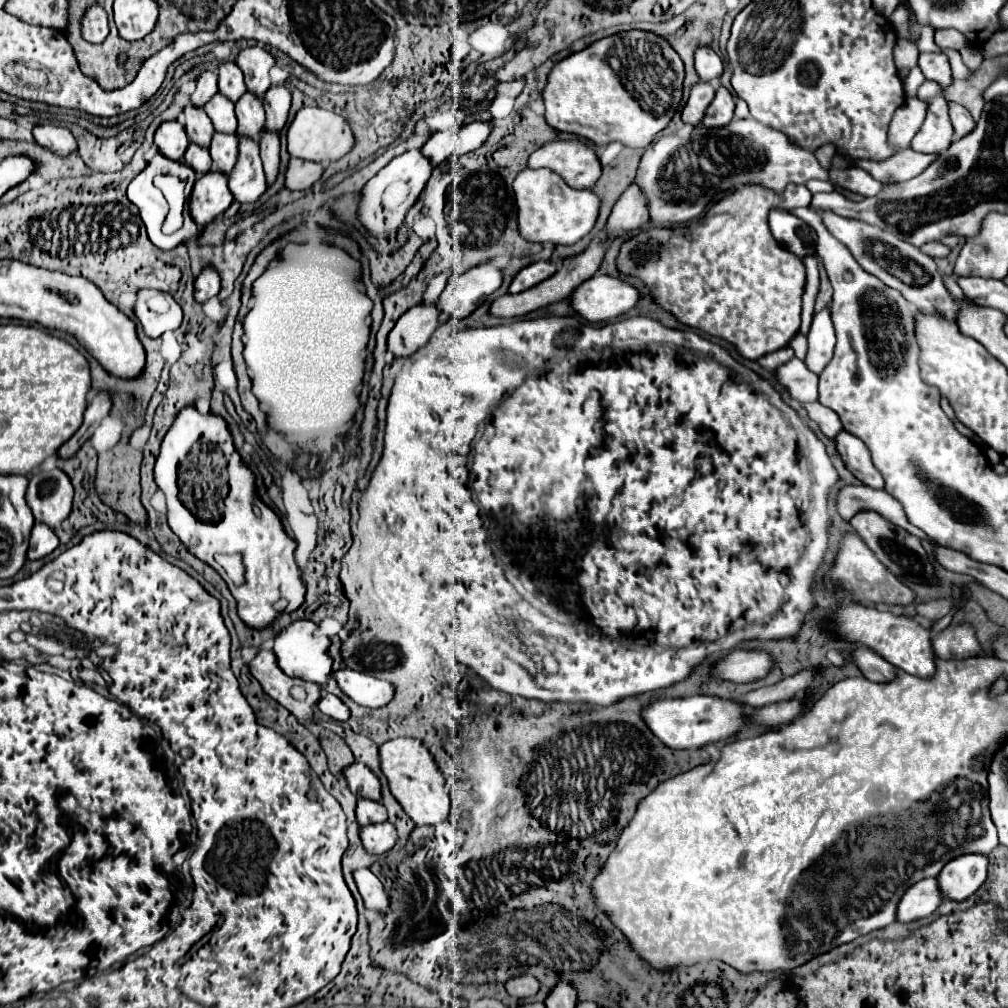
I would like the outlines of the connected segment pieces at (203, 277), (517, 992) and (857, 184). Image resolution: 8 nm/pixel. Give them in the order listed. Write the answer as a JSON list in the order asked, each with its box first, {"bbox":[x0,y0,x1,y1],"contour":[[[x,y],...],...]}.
[{"bbox":[195,268,219,304],"contour":[[[207,268],[195,278],[195,300],[199,304],[203,304],[217,294],[219,294],[219,274],[215,270]]]},{"bbox":[505,974,539,998],"contour":[[[519,974],[519,976],[509,978],[507,984],[505,984],[505,988],[507,988],[507,992],[509,992],[511,996],[515,996],[515,998],[527,998],[527,996],[537,994],[539,982],[537,982],[537,978],[531,976],[531,974]]]},{"bbox":[831,168,879,196],"contour":[[[849,168],[849,170],[831,170],[831,182],[843,186],[861,196],[873,196],[879,192],[879,182],[865,170]]]}]

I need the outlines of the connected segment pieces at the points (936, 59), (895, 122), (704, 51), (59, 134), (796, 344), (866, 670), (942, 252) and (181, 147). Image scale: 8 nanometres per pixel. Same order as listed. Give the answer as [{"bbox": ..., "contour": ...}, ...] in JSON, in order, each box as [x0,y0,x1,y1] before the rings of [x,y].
[{"bbox":[919,52,953,86],"contour":[[[921,52],[919,54],[919,68],[927,80],[935,80],[941,86],[949,86],[953,80],[949,60],[941,52]]]},{"bbox":[889,104,927,154],"contour":[[[919,104],[919,108],[899,108],[889,124],[889,144],[895,148],[895,154],[909,148],[911,138],[917,134],[925,120],[927,104]]]},{"bbox":[695,46,723,82],"contour":[[[703,46],[695,54],[695,70],[703,82],[717,82],[723,74],[723,62],[711,48]]]},{"bbox":[33,124,77,158],"contour":[[[53,124],[35,126],[33,134],[43,134],[43,148],[51,150],[55,156],[65,158],[77,150],[77,142],[73,134],[63,126],[53,126]]]},{"bbox":[791,332,807,360],"contour":[[[799,332],[799,334],[793,338],[791,346],[793,346],[793,350],[795,350],[795,356],[803,360],[803,358],[805,358],[805,354],[807,354],[807,336]]]},{"bbox":[853,648,899,682],"contour":[[[859,648],[853,652],[853,662],[861,668],[863,676],[869,678],[871,682],[893,682],[893,678],[897,678],[899,668],[893,666],[891,662],[885,662],[885,658],[881,658],[877,652],[869,650],[869,648]]]},{"bbox":[921,242,951,258],"contour":[[[931,242],[931,244],[925,244],[921,250],[923,250],[925,254],[929,254],[929,256],[933,256],[933,258],[947,258],[949,252],[951,252],[951,248],[945,246],[943,242]]]},{"bbox":[155,120,189,162],"contour":[[[177,120],[163,122],[155,132],[155,146],[165,158],[179,162],[189,146],[185,128]]]}]

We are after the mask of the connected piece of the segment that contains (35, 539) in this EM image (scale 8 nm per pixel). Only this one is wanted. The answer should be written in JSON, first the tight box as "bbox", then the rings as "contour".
{"bbox":[27,522,59,560],"contour":[[[37,522],[31,530],[31,544],[29,544],[29,552],[27,558],[29,560],[37,560],[43,558],[47,554],[51,554],[55,548],[59,546],[59,538],[57,534],[43,522]]]}

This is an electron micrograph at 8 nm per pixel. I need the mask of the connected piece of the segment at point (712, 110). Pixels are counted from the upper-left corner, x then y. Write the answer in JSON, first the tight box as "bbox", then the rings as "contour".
{"bbox":[701,86,735,128],"contour":[[[719,86],[717,92],[715,92],[715,98],[709,104],[707,114],[705,114],[705,118],[703,118],[701,124],[705,128],[721,128],[721,126],[727,126],[733,120],[733,110],[735,110],[735,102],[733,102],[731,92],[727,88]]]}

